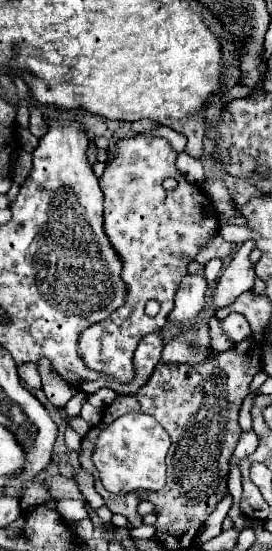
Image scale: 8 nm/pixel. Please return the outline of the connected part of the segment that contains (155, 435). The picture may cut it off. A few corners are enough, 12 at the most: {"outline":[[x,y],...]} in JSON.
{"outline":[[121,417],[93,451],[111,493],[167,483],[169,433]]}

